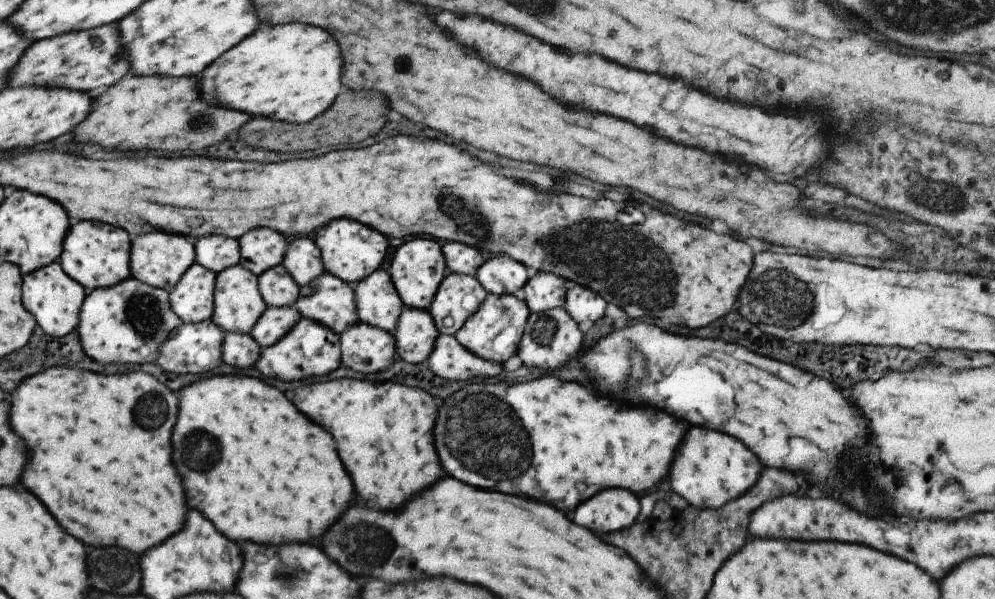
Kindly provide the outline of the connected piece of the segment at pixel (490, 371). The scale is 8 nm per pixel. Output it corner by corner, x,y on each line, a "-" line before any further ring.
454,335
437,338
428,361
428,367
436,376
446,380
477,380
486,376
494,378
502,372
503,363
484,360
465,349

